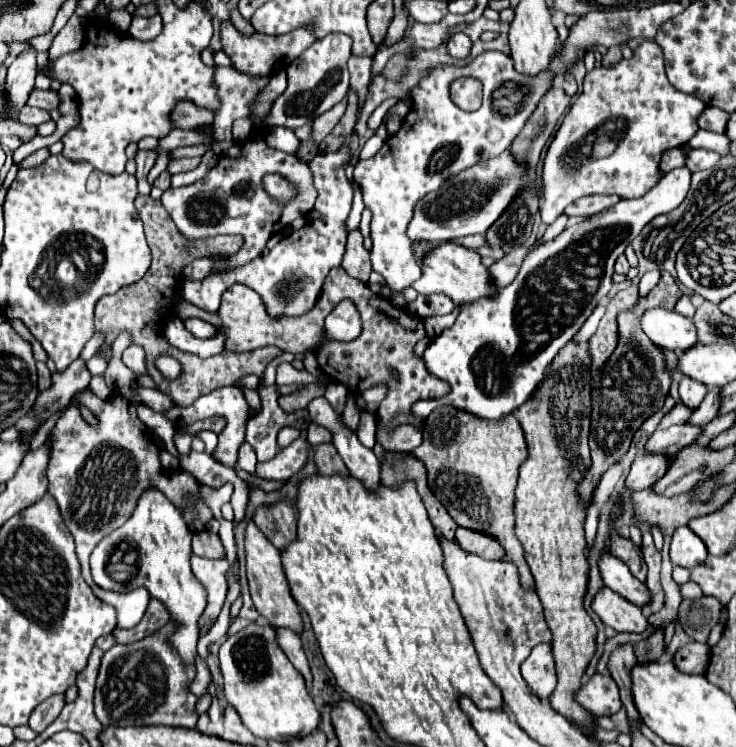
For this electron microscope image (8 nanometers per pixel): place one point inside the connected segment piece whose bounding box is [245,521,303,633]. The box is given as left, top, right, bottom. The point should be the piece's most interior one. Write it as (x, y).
(269, 589)

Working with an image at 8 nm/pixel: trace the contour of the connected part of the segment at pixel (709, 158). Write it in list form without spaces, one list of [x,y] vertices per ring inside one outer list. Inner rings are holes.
[[[693,149],[687,155],[687,167],[691,171],[699,171],[699,169],[707,169],[713,167],[719,161],[719,155],[715,151],[707,151],[707,149]]]

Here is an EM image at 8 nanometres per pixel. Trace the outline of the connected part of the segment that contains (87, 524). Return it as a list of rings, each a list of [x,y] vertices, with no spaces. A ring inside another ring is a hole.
[[[137,383],[117,389],[111,401],[99,401],[99,397],[95,397],[91,391],[83,389],[73,395],[69,407],[59,415],[55,427],[49,431],[45,441],[49,449],[49,495],[57,501],[61,517],[75,539],[83,579],[99,599],[105,599],[105,603],[117,607],[117,625],[123,629],[135,627],[141,621],[149,603],[149,591],[133,589],[131,593],[123,593],[123,601],[115,601],[113,591],[101,589],[91,579],[89,555],[93,547],[99,543],[99,539],[103,539],[103,535],[109,535],[115,527],[123,525],[131,517],[131,511],[135,509],[139,495],[149,485],[155,485],[159,491],[163,491],[181,509],[187,523],[191,515],[187,511],[185,493],[197,493],[197,485],[187,473],[175,471],[173,477],[173,473],[165,473],[161,469],[159,449],[153,443],[149,429],[138,417],[139,405],[146,405],[159,413],[163,413],[167,407],[173,407],[167,395],[155,389],[143,389]],[[81,407],[87,407],[93,413],[97,413],[97,427],[91,427],[83,421],[79,413]]]

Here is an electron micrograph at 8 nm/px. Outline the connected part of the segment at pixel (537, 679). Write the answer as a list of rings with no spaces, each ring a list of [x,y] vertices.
[[[549,643],[537,645],[531,651],[531,655],[521,665],[521,675],[541,701],[545,701],[553,693],[557,685],[557,677],[555,677],[555,665]]]

